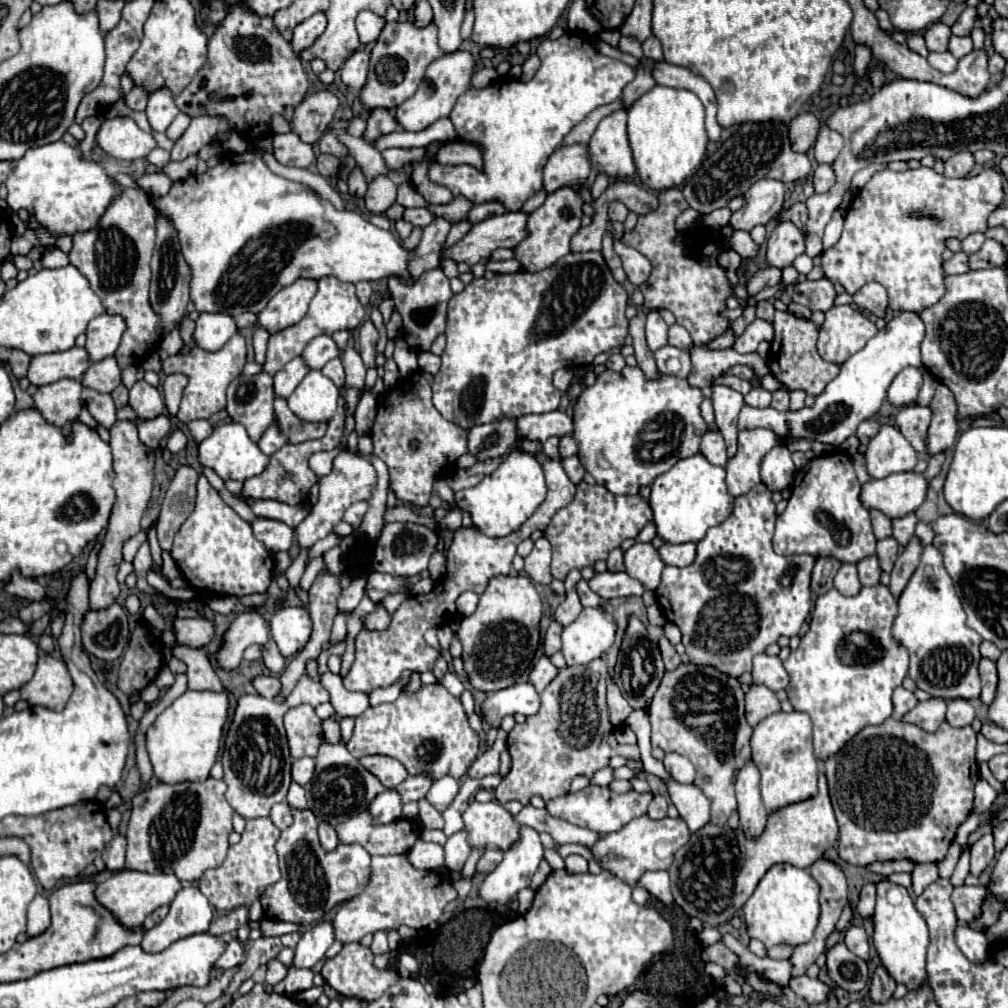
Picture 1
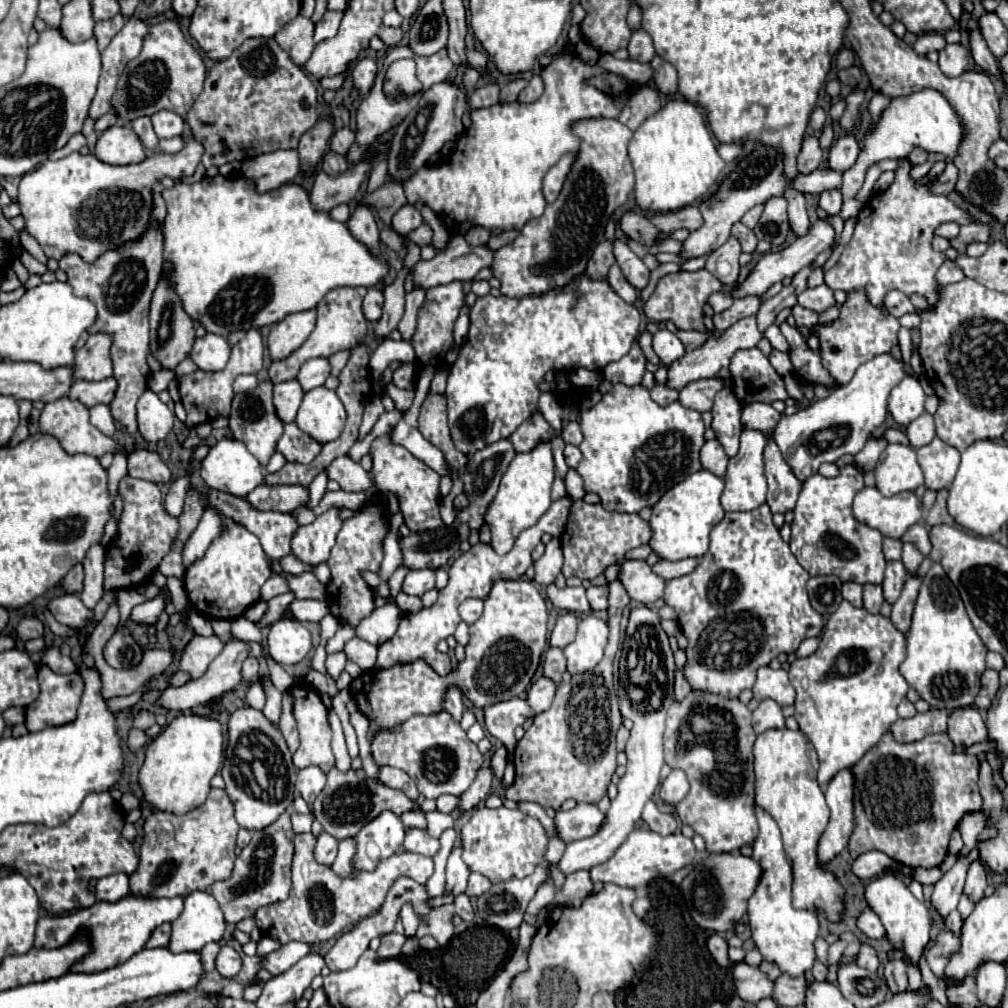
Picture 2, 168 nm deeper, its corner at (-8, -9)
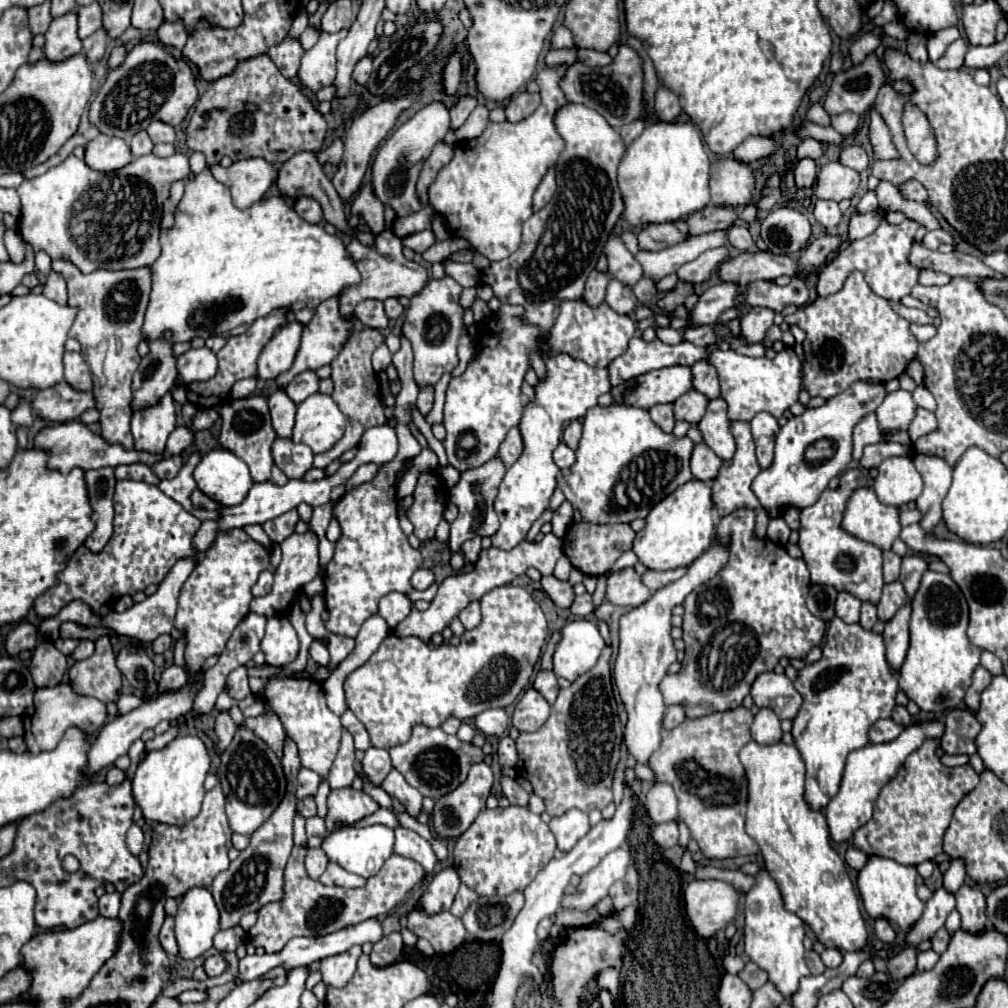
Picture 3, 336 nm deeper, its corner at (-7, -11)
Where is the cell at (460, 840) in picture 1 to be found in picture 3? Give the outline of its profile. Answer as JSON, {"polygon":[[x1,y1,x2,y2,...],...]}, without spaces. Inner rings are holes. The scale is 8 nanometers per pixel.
{"polygon":[[445,866,439,874,433,876,433,880,429,882,419,908,429,912,429,914,437,914,441,910,449,910,453,900,455,900,455,892,459,890,459,874,455,872,453,866]]}

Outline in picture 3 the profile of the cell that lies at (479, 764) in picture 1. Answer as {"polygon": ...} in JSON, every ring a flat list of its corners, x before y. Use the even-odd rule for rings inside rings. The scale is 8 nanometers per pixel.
{"polygon":[[481,762,471,766,467,780,439,798,433,808,433,826,443,838,461,836,477,818,477,814,485,808,485,800,493,786,491,768]]}

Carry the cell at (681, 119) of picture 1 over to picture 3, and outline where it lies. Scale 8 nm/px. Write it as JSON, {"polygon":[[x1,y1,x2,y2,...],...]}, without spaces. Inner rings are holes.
{"polygon":[[653,122,645,126,643,134,631,142,621,164,619,164,619,188,625,200,625,212,629,224,645,226,645,224,661,224,661,222,677,222,711,202,709,196,709,154,701,140,697,126,687,122]]}

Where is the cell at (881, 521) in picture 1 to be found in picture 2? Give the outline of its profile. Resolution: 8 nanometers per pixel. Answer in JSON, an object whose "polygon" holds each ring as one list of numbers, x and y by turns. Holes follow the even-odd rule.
{"polygon":[[884,538,884,556,886,556,888,562,900,560,900,556,902,556,902,542,900,540,892,540,892,538]]}

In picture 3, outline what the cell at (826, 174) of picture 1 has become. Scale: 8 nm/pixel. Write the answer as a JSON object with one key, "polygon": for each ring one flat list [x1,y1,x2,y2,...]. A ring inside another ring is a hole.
{"polygon":[[817,200,815,208,813,208,813,214,815,214,817,222,823,224,825,228,837,226,841,216,843,216,841,210,839,210,839,204,835,200]]}

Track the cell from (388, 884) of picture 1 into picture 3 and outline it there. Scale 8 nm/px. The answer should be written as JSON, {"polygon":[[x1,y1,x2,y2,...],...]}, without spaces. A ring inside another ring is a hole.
{"polygon":[[355,946,339,956,323,958,321,960,323,982,329,986,335,986,335,988,343,988,351,980,351,976,355,974,355,966,357,966,359,956,361,956,361,946]]}

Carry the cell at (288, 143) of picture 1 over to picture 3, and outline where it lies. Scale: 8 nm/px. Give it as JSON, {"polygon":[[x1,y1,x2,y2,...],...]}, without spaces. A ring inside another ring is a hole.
{"polygon":[[263,158,239,160,229,168,213,164,209,170,221,184,231,190,237,208,249,208,251,204,259,202,279,176,279,166]]}

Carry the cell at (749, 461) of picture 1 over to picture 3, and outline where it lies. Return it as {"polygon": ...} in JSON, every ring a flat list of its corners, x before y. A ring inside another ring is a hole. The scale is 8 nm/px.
{"polygon":[[733,422,731,432,733,432,735,442,737,442,737,452,735,452,735,456,731,460,723,462,723,468,719,470,719,476,713,480,713,504,715,504,715,508,717,508,717,512,721,516,731,514,731,512,735,512,739,508,757,510,761,506,759,498,751,490,751,484,753,484,755,476,761,472,761,468,759,468,757,458,755,458,755,442,753,442,749,424,747,422]]}

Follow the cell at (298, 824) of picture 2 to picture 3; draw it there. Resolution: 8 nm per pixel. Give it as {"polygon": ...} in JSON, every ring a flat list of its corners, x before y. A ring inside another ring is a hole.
{"polygon":[[311,816,311,818,307,818,305,830,307,830,307,836,321,836,321,838,325,838,325,836,329,834,321,816]]}

